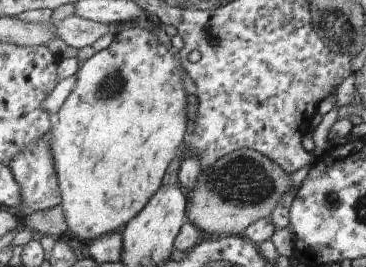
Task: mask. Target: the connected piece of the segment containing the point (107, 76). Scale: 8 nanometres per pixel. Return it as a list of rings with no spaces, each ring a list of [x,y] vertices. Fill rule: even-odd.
[[[137,24],[123,27],[106,50],[96,53],[81,65],[76,84],[58,110],[49,135],[58,166],[62,202],[70,232],[84,240],[94,241],[114,231],[121,231],[164,184],[166,170],[176,158],[178,146],[187,143],[188,92],[178,70],[176,50],[159,42],[151,30]]]

